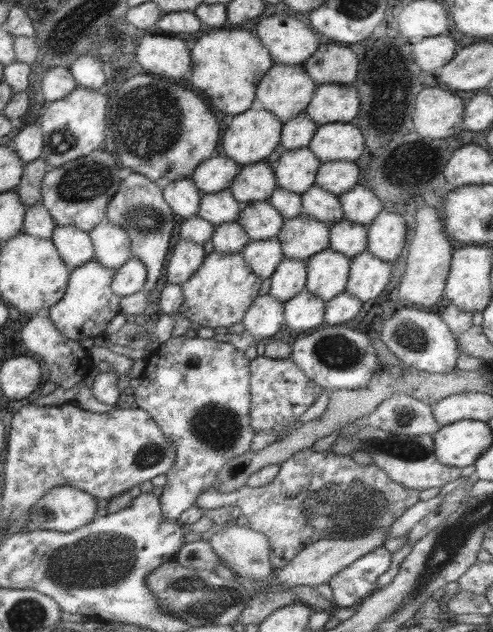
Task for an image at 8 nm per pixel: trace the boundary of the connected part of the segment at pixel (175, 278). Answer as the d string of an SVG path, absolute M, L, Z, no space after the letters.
M182 238L177 241L170 254L166 278L168 282L179 285L200 268L206 256L203 245Z

